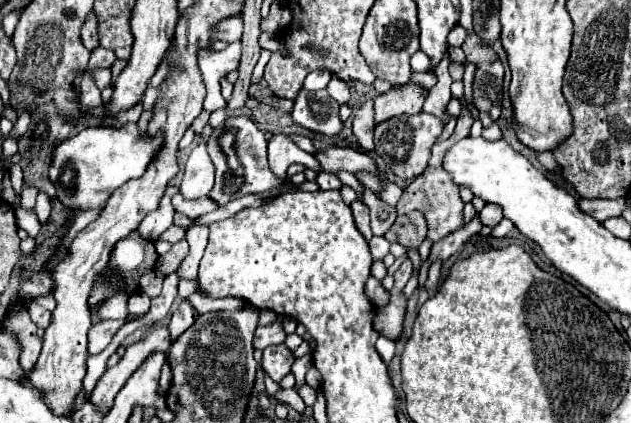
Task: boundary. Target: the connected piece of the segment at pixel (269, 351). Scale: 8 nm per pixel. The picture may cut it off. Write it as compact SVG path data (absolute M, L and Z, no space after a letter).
M285 343L267 347L267 349L263 351L261 367L263 367L263 371L265 371L275 383L279 383L279 381L291 371L293 363L295 363L293 351L291 351Z

